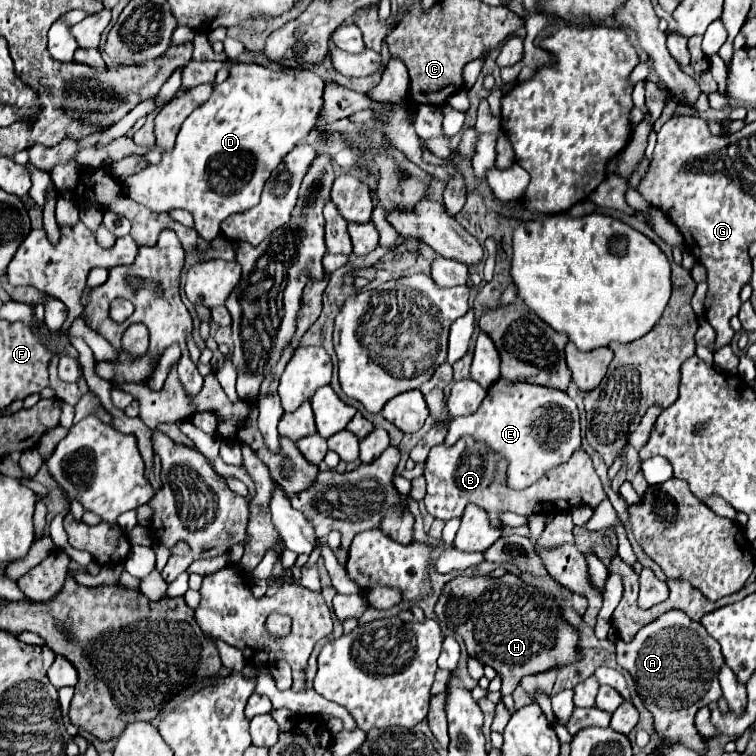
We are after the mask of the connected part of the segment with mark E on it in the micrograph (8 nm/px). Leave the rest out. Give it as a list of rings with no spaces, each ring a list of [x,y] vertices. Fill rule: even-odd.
[[[499,378],[489,390],[479,406],[479,410],[465,418],[453,418],[445,436],[445,446],[453,446],[461,436],[473,436],[477,442],[485,444],[491,452],[499,454],[507,462],[507,478],[505,484],[513,490],[523,490],[535,484],[549,470],[567,462],[581,448],[581,428],[579,428],[579,410],[577,404],[569,398],[567,392],[557,388],[547,388],[529,382],[509,382]]]

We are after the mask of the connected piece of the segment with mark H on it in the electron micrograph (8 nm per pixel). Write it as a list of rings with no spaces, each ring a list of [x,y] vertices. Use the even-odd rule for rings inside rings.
[[[505,574],[505,576],[501,576],[501,578],[491,578],[491,576],[457,576],[457,578],[453,578],[451,582],[445,584],[443,594],[439,596],[439,602],[437,602],[437,606],[435,606],[435,614],[437,614],[437,620],[439,620],[441,624],[445,624],[449,630],[453,630],[455,634],[459,634],[459,636],[463,638],[469,656],[481,660],[483,664],[493,666],[493,668],[503,676],[503,686],[501,686],[501,694],[503,694],[503,696],[505,696],[505,694],[511,694],[511,692],[517,688],[517,684],[521,682],[521,678],[527,676],[527,674],[531,674],[531,672],[545,672],[545,670],[553,668],[553,664],[565,666],[565,664],[577,660],[577,634],[575,634],[575,630],[573,630],[569,624],[565,624],[565,622],[561,620],[557,602],[555,602],[553,598],[547,598],[545,594],[541,596],[541,592],[539,592],[537,588],[527,586],[527,584],[525,584],[521,578],[517,578],[515,574]]]

